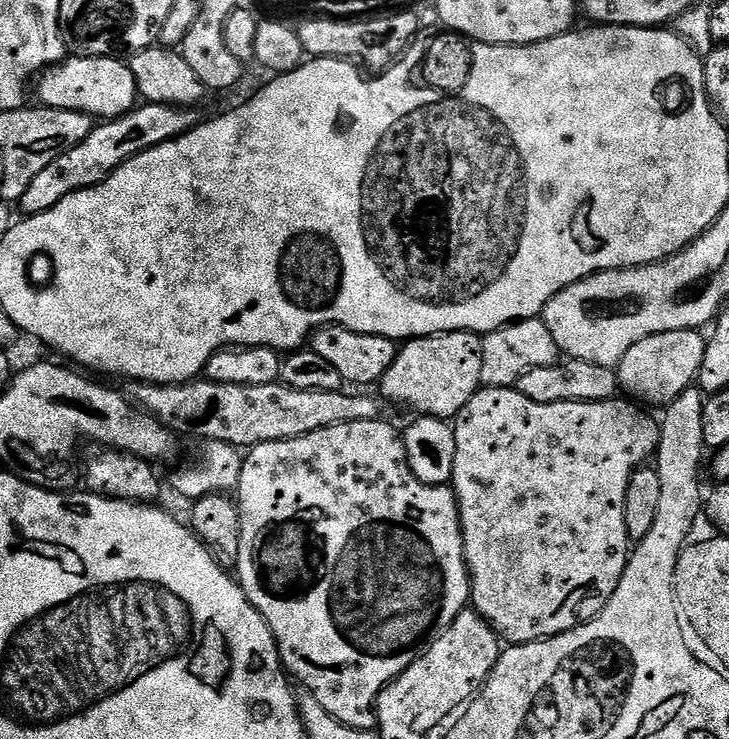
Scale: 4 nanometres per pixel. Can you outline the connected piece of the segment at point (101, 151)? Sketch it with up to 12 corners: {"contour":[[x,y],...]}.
{"contour":[[141,103],[58,154],[18,197],[37,216],[201,123]]}

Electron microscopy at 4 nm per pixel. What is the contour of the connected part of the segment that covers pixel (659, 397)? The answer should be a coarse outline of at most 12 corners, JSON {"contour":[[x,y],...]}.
{"contour":[[663,331],[620,360],[621,389],[666,406],[705,357],[701,331]]}

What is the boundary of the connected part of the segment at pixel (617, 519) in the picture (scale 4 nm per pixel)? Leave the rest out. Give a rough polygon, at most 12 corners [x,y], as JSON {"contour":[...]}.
{"contour":[[481,387],[454,418],[471,607],[574,630],[628,565],[639,403]]}

